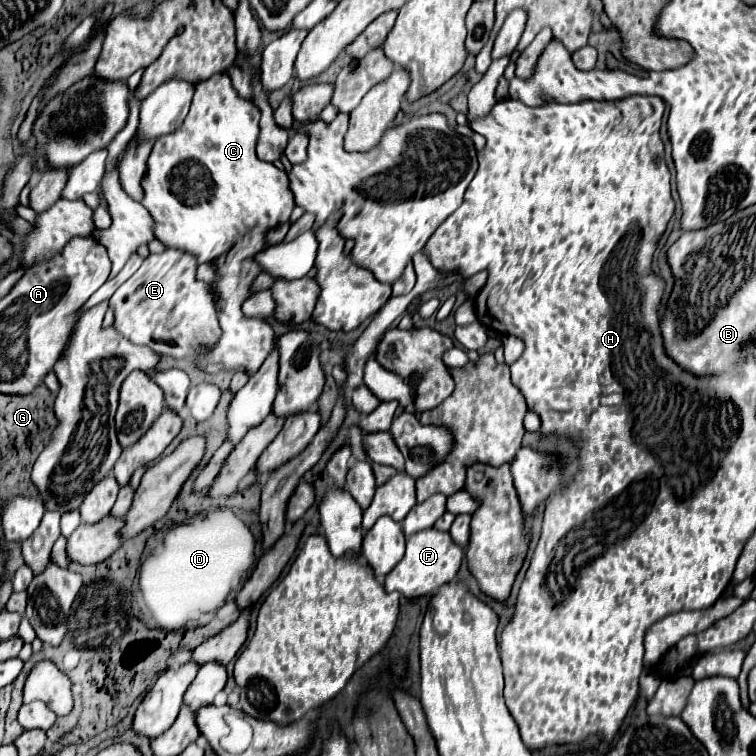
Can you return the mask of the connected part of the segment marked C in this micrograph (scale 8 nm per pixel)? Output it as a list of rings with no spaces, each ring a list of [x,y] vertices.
[[[225,72],[213,74],[211,78],[207,78],[207,80],[203,80],[203,82],[199,82],[199,84],[195,86],[195,96],[192,98],[189,114],[185,116],[183,124],[181,124],[175,132],[157,138],[157,142],[155,142],[155,146],[153,146],[153,152],[151,152],[151,156],[149,156],[149,162],[147,162],[147,172],[145,172],[143,180],[141,180],[141,188],[143,188],[143,200],[141,200],[141,204],[147,208],[147,212],[149,212],[151,218],[155,220],[155,224],[153,224],[153,236],[155,236],[159,242],[163,242],[165,246],[179,246],[179,248],[191,252],[191,254],[197,258],[197,264],[205,264],[205,262],[215,264],[217,280],[211,282],[209,286],[211,286],[211,290],[217,294],[217,318],[219,318],[221,336],[219,336],[219,340],[209,348],[207,356],[199,356],[199,358],[195,360],[195,366],[197,366],[199,370],[207,372],[207,374],[217,374],[217,372],[221,372],[221,370],[239,370],[239,368],[243,368],[247,374],[255,374],[257,368],[259,368],[259,364],[263,364],[263,360],[267,358],[267,352],[271,352],[271,344],[273,344],[273,340],[275,340],[275,332],[273,332],[271,324],[269,324],[265,318],[251,318],[251,320],[247,320],[247,318],[243,316],[243,312],[241,312],[241,306],[243,306],[243,302],[253,294],[253,292],[251,292],[253,280],[263,272],[263,268],[255,262],[255,256],[257,256],[261,250],[265,250],[265,246],[267,246],[267,244],[265,244],[265,234],[267,234],[271,228],[275,228],[277,224],[283,224],[283,222],[289,220],[291,210],[295,208],[295,202],[293,202],[293,192],[289,190],[289,178],[287,178],[287,174],[285,174],[283,170],[275,168],[271,162],[263,162],[263,160],[259,160],[259,158],[255,156],[255,138],[257,138],[257,136],[259,136],[259,108],[255,108],[253,102],[243,100],[243,98],[239,98],[239,96],[235,94],[235,90],[231,88],[231,80],[229,80],[229,76],[227,76]]]

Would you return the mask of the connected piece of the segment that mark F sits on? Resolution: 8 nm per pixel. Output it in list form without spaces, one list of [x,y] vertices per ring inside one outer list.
[[[435,528],[417,532],[415,536],[407,540],[407,552],[403,560],[387,574],[385,590],[401,592],[405,598],[417,598],[417,596],[431,594],[433,590],[451,582],[457,576],[461,562],[463,562],[463,548],[453,542],[449,532],[441,532]]]

